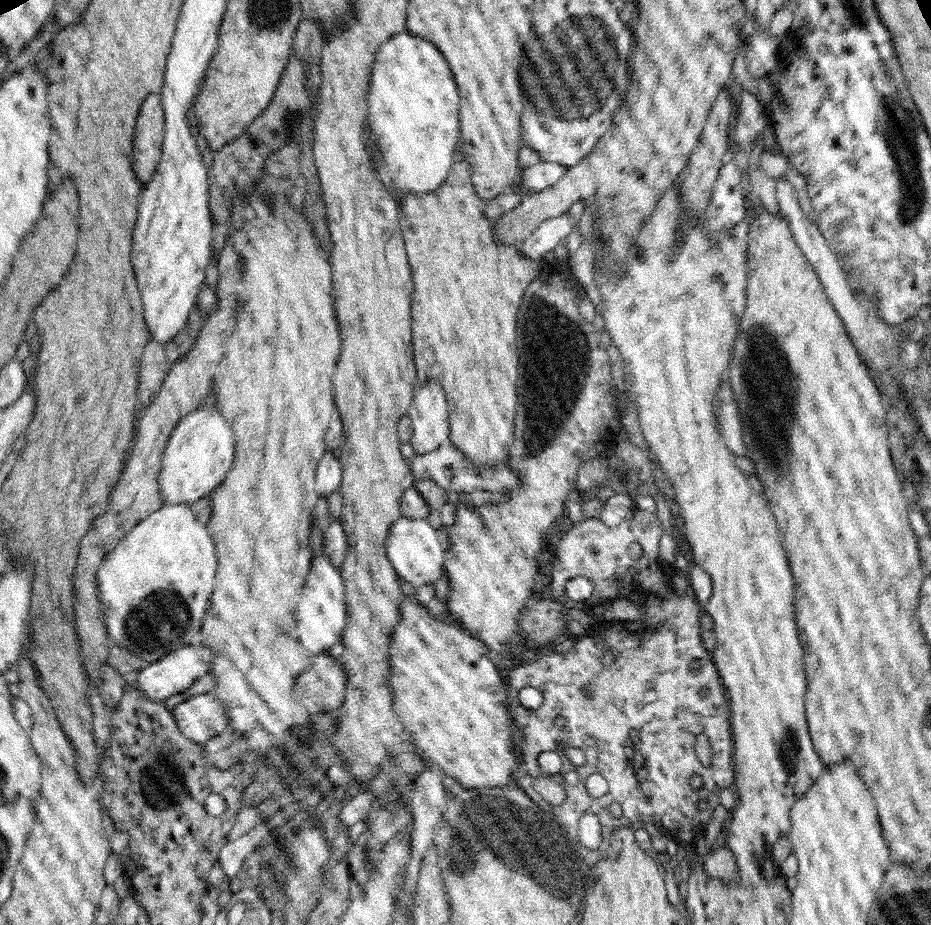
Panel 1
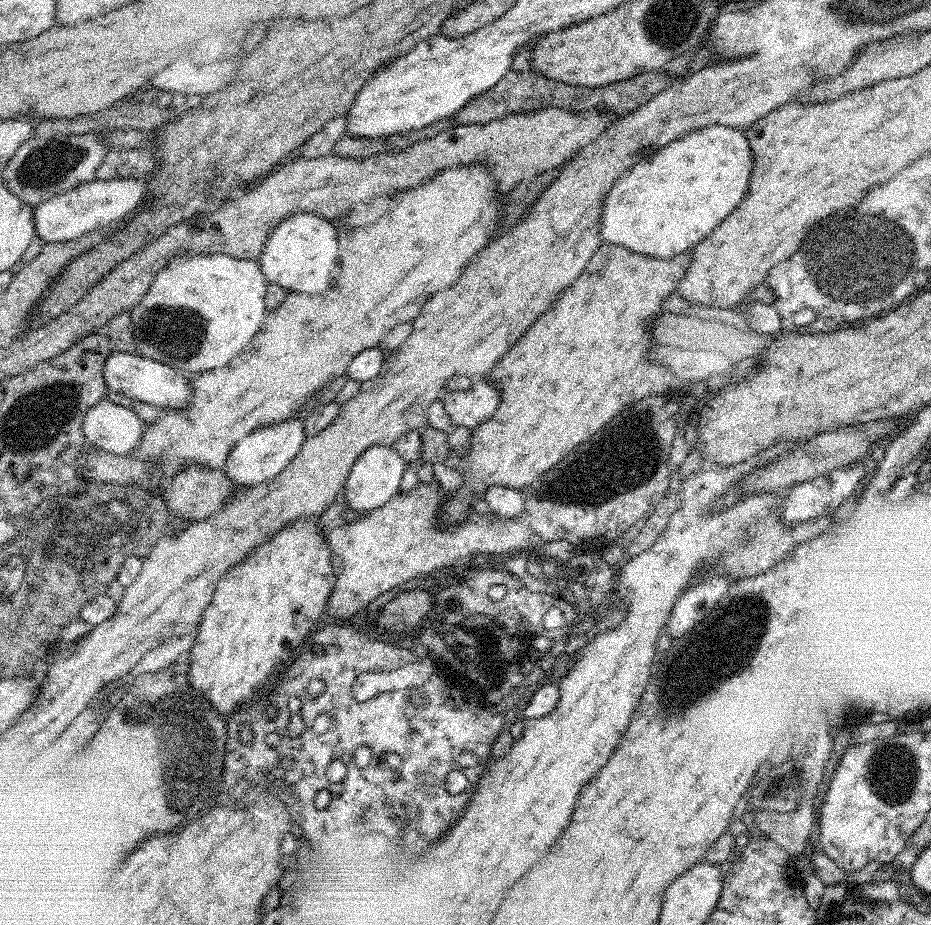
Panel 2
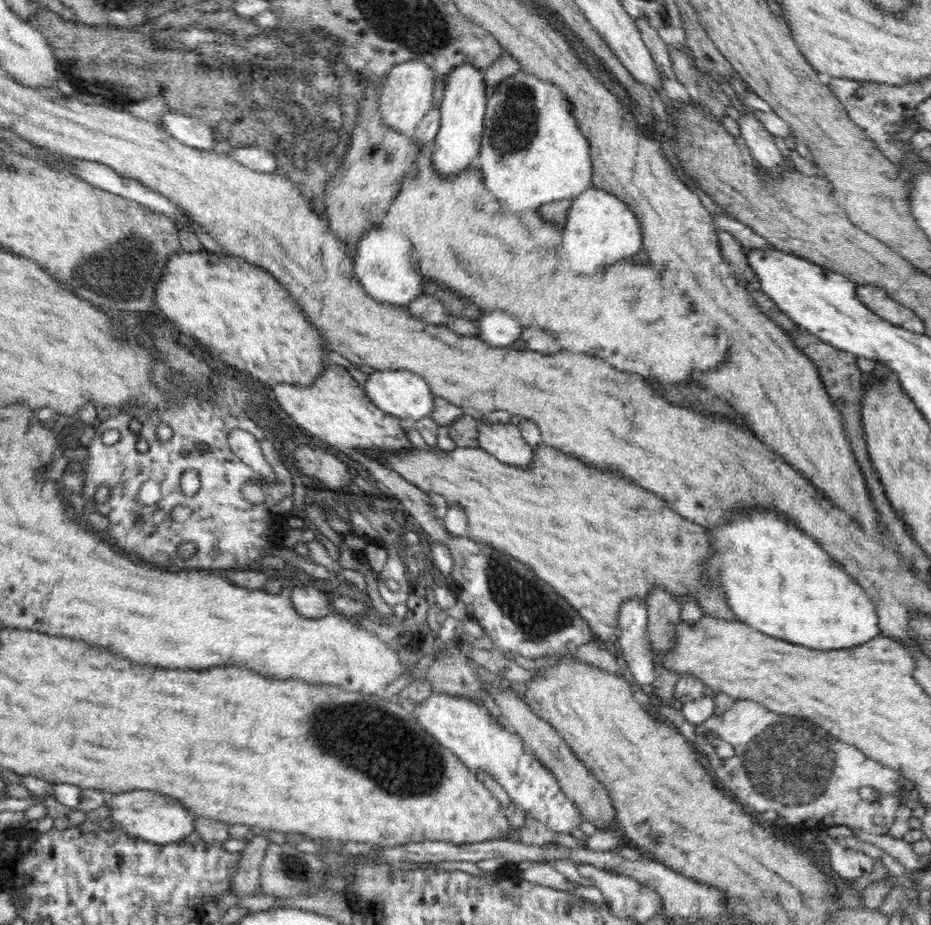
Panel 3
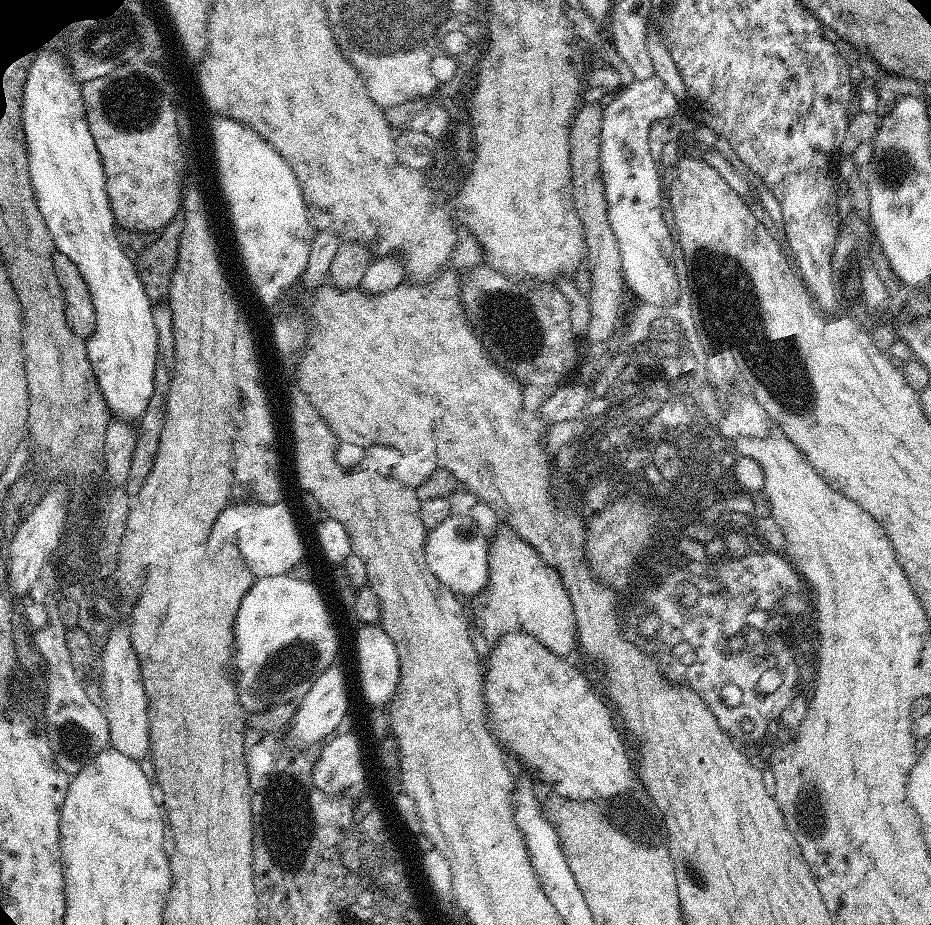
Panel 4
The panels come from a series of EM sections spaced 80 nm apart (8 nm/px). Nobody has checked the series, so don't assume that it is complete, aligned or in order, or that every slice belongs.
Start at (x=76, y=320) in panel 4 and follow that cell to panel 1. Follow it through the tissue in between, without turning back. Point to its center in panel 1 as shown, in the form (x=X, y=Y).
(x=148, y=136)

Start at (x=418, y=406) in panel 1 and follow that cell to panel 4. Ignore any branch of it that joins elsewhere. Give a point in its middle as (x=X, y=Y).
(x=414, y=462)

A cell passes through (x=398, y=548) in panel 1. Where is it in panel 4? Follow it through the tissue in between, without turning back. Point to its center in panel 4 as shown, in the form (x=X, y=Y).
(x=456, y=549)

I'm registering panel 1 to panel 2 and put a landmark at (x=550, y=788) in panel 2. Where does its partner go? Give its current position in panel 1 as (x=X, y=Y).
(x=767, y=634)

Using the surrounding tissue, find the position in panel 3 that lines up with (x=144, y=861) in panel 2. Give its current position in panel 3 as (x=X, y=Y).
(x=3, y=264)

